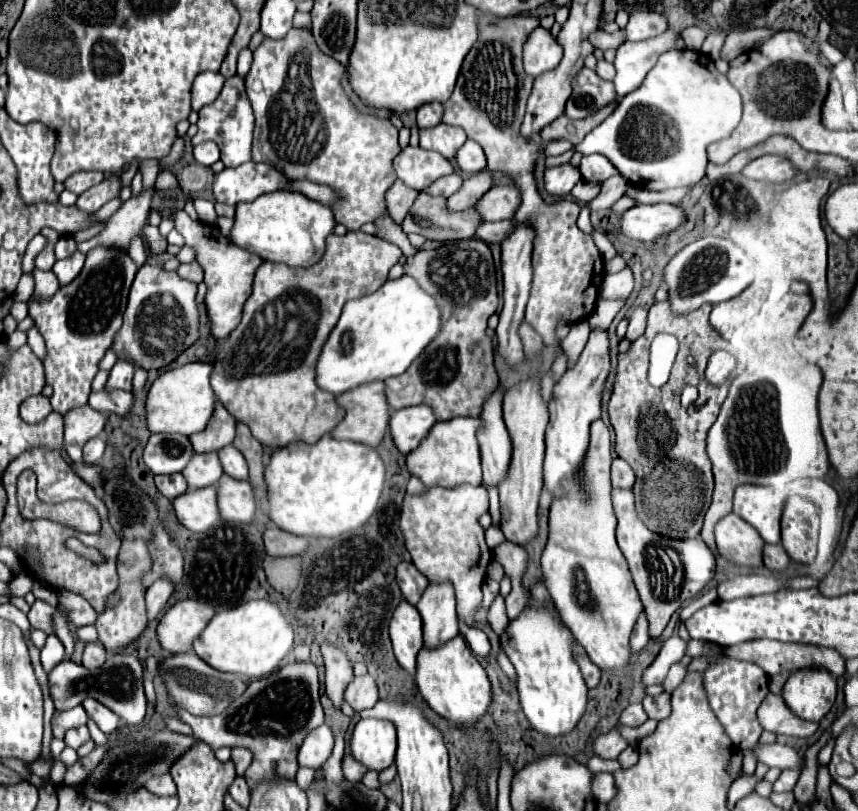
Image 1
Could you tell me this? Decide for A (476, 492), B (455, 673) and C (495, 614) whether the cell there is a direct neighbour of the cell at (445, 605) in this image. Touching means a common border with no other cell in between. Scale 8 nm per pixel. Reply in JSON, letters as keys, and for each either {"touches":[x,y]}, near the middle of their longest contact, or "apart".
{"A":{"touches":[453,592]},"B":{"touches":[441,645]},"C":"apart"}

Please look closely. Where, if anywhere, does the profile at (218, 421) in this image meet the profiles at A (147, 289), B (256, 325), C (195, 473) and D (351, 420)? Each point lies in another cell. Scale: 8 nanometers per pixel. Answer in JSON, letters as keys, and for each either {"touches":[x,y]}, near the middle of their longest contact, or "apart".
{"A":"apart","B":{"touches":[228,410]},"C":{"touches":[207,451]},"D":"apart"}

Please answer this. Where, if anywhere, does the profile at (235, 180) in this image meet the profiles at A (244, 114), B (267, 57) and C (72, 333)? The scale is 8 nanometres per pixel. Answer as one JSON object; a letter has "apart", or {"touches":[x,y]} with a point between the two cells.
{"A":{"touches":[238,165]},"B":{"touches":[274,167]},"C":"apart"}

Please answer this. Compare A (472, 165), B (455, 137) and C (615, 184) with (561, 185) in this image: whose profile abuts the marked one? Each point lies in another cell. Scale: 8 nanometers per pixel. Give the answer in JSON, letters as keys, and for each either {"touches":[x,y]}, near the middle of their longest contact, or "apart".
{"A":"apart","B":"apart","C":"apart"}

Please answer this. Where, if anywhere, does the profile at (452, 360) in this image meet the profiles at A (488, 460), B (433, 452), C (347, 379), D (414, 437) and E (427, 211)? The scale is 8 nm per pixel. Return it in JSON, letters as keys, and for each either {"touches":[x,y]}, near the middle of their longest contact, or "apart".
{"A":{"touches":[486,400]},"B":{"touches":[459,416]},"C":{"touches":[439,331]},"D":{"touches":[417,405]},"E":{"touches":[466,238]}}

